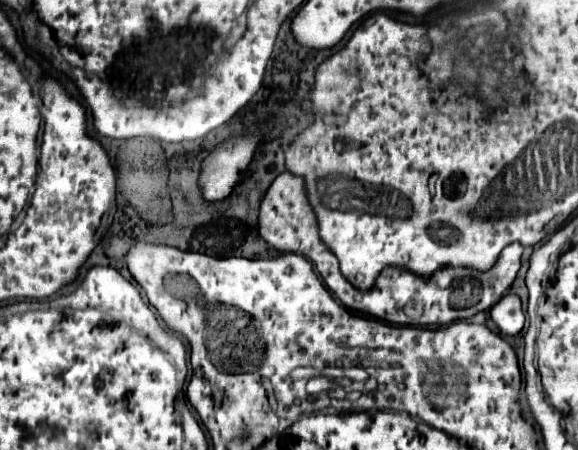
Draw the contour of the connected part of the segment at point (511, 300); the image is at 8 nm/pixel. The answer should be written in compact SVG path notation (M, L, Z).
M506 294L492 310L490 318L498 326L498 330L506 336L516 336L524 326L524 314L522 304L516 294Z

